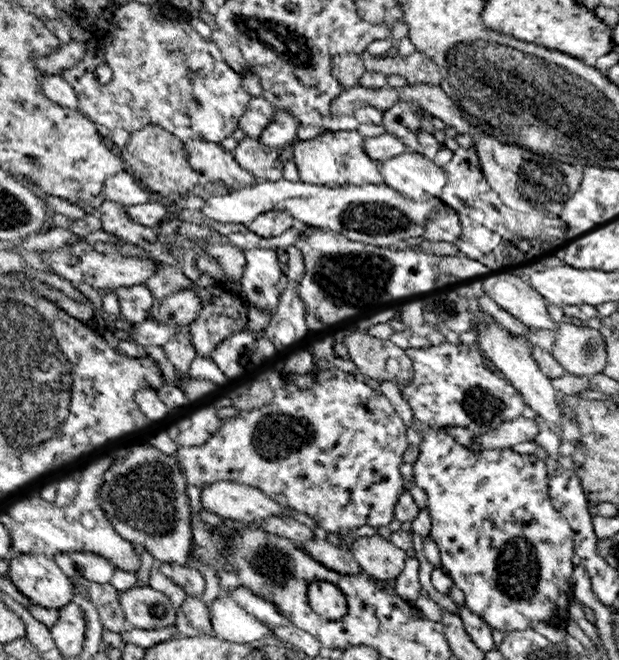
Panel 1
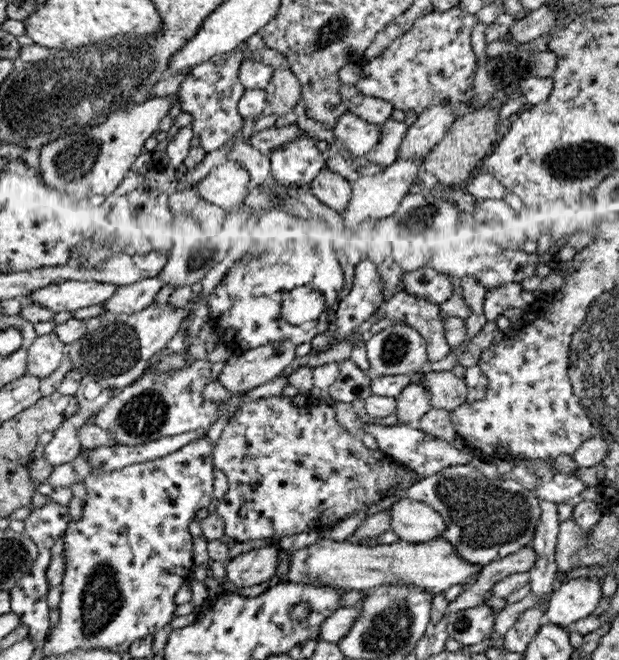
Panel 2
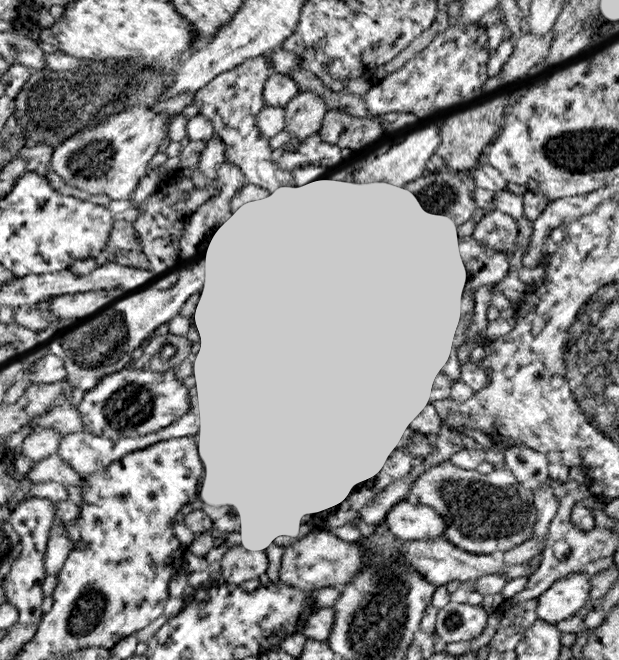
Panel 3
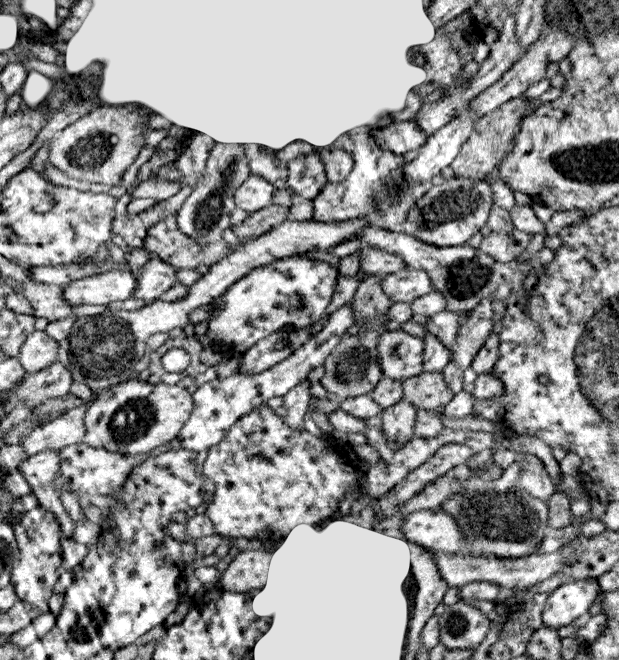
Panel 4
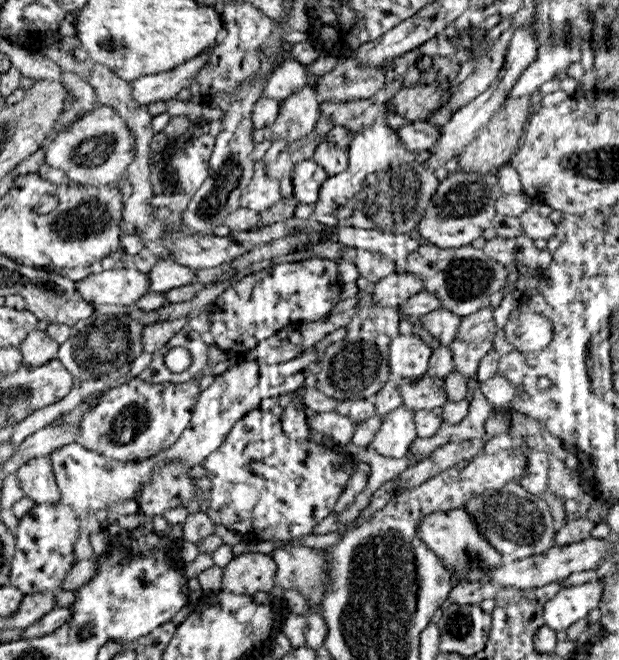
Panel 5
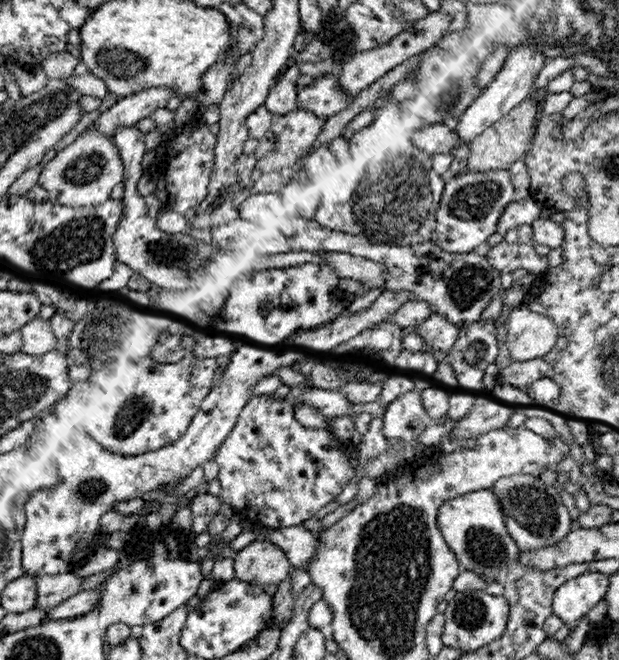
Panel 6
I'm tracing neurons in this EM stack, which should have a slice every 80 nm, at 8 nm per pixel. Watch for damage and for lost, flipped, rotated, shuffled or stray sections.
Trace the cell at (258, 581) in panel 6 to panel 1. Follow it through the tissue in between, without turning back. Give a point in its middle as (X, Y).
(377, 558)

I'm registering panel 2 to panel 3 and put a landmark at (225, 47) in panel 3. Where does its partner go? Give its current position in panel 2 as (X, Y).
(211, 37)

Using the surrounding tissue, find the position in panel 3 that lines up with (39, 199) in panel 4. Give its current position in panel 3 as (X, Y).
(42, 205)

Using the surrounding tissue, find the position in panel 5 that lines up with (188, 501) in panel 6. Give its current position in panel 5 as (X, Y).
(180, 515)

